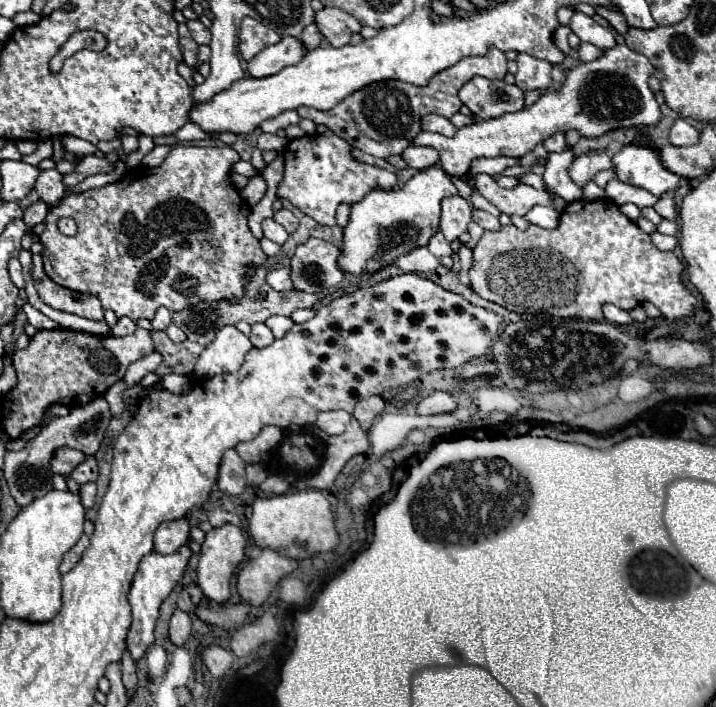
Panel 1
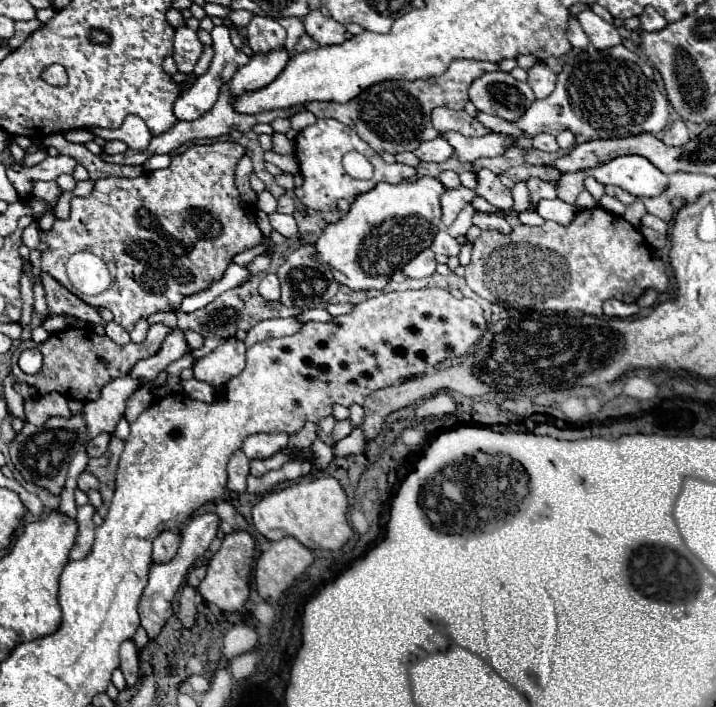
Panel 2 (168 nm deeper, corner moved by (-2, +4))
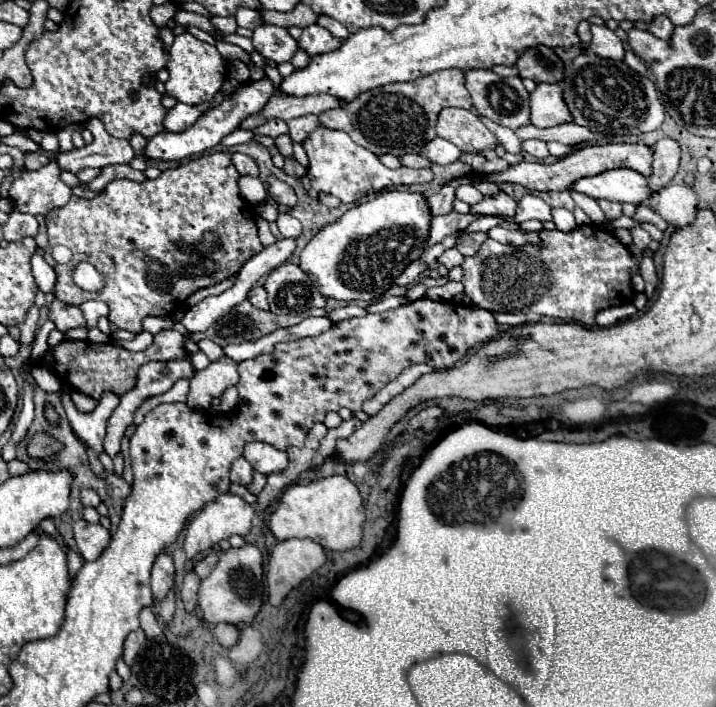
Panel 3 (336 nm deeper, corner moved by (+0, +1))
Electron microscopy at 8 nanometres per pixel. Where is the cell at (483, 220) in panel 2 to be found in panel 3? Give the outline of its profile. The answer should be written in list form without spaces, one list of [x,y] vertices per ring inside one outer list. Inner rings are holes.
[[[492,227],[488,231],[488,237],[500,241],[500,243],[510,243],[510,245],[524,245],[526,241],[532,239],[532,243],[538,243],[538,233],[520,233],[520,231],[512,231],[512,229],[504,229],[504,227]]]

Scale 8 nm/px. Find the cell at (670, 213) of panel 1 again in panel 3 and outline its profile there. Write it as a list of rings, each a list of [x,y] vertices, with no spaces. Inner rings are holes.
[[[640,203],[638,205],[638,209],[636,209],[636,215],[634,215],[634,219],[636,221],[646,221],[646,223],[652,223],[652,225],[656,225],[658,229],[662,229],[662,231],[666,231],[666,221],[648,205],[648,203]]]

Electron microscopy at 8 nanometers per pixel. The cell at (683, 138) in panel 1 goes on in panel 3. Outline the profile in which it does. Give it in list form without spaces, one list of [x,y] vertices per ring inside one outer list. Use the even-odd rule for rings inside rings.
[[[670,137],[660,139],[652,149],[654,149],[654,163],[652,163],[654,173],[648,177],[648,185],[652,191],[658,191],[664,185],[668,185],[674,179],[674,175],[678,173],[682,149],[680,149],[678,141],[674,141]]]

